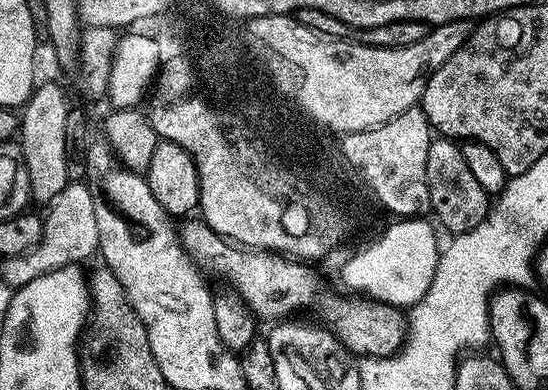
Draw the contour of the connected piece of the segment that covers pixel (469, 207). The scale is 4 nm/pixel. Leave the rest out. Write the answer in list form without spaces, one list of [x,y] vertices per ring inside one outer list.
[[[452,139],[434,140],[427,155],[427,183],[429,184],[429,204],[431,213],[441,220],[440,228],[446,229],[449,235],[460,235],[475,231],[488,219],[491,212],[491,194],[483,191],[483,183],[471,175],[467,167],[462,148]]]

